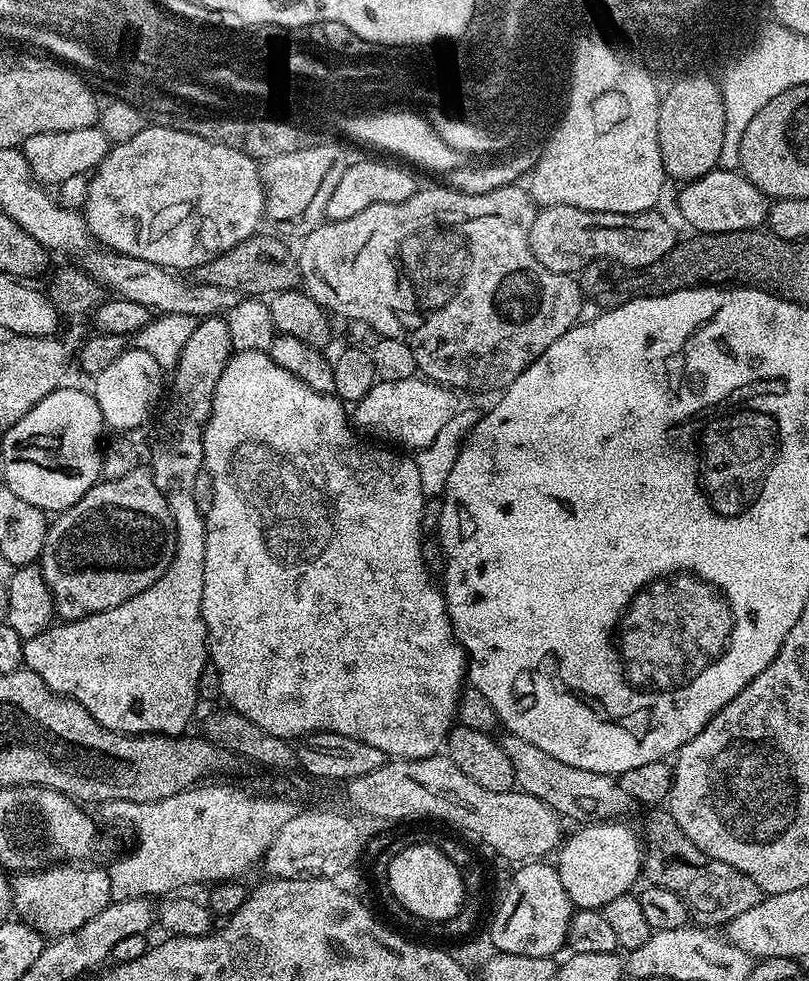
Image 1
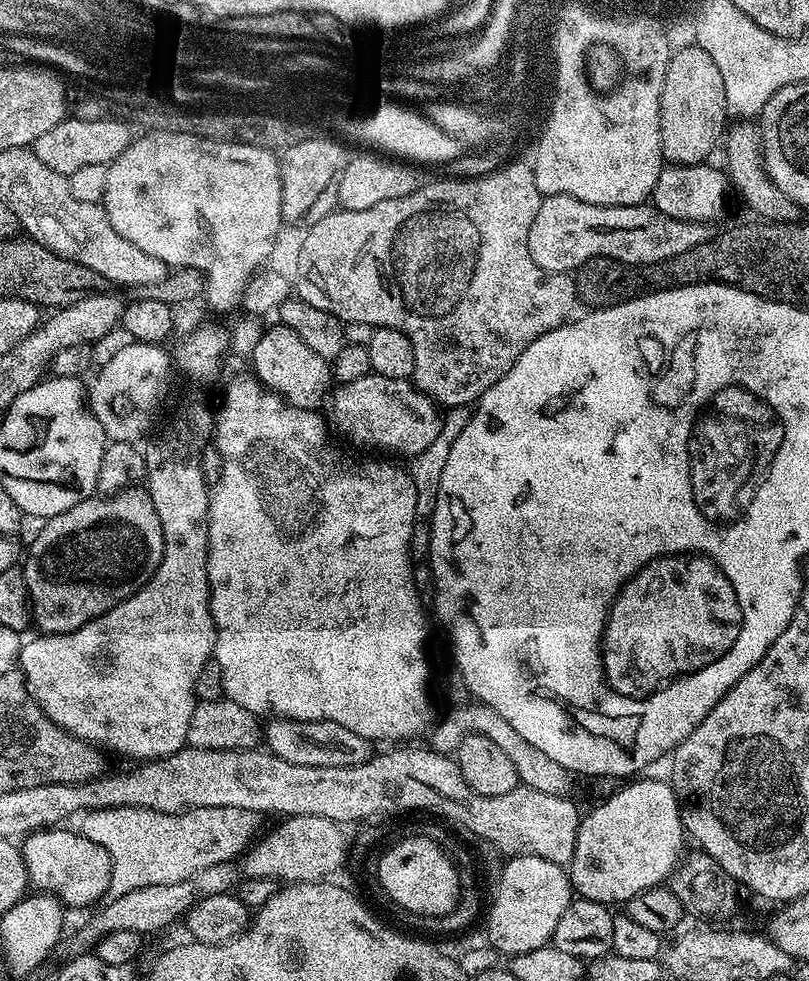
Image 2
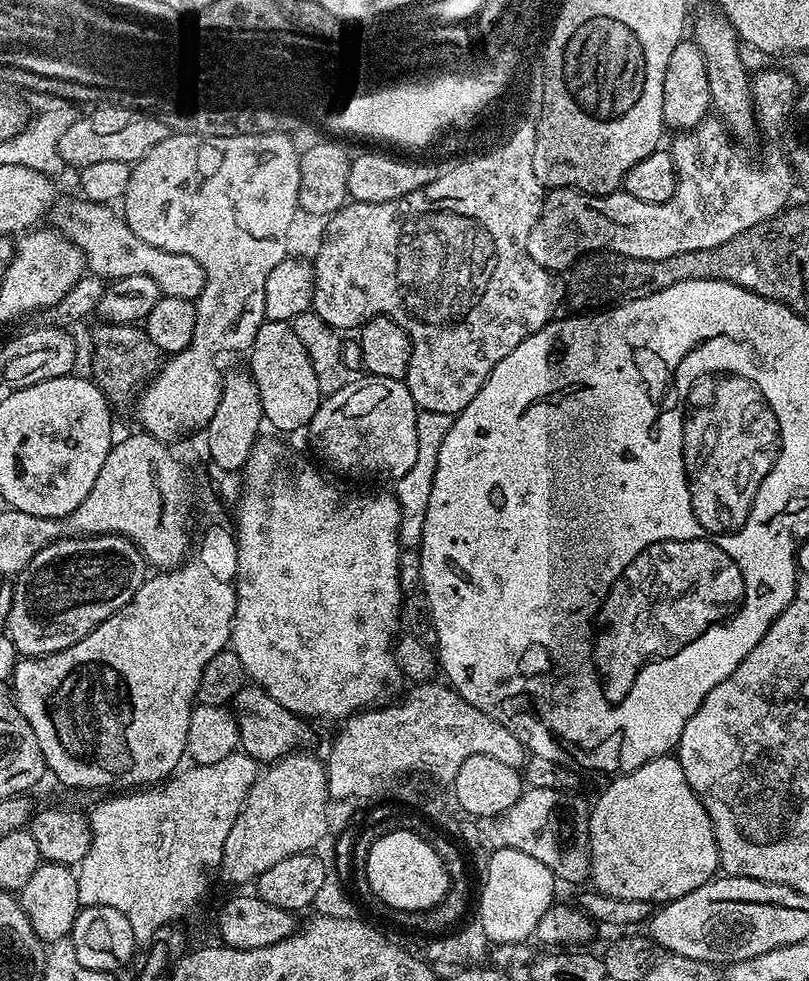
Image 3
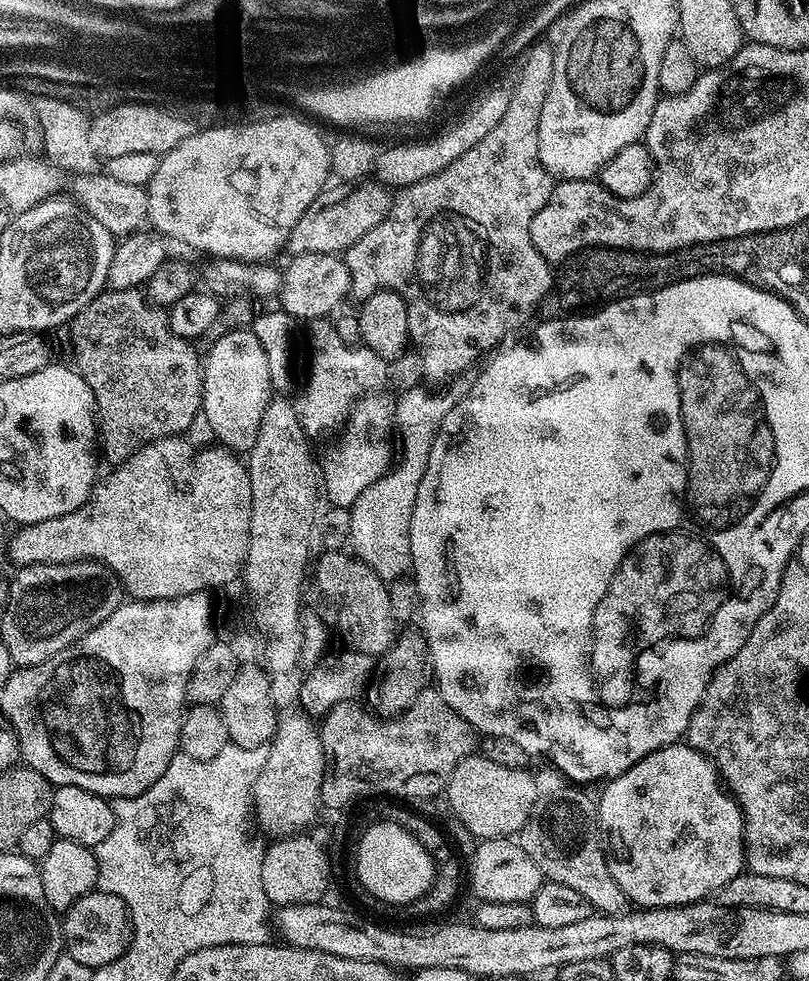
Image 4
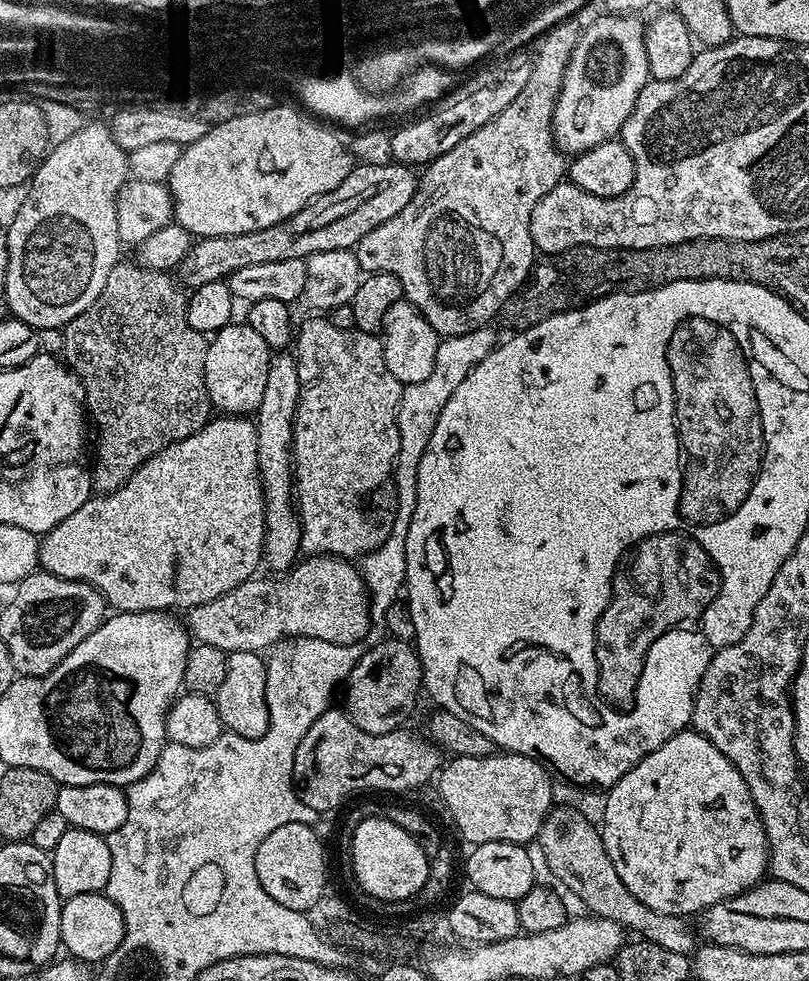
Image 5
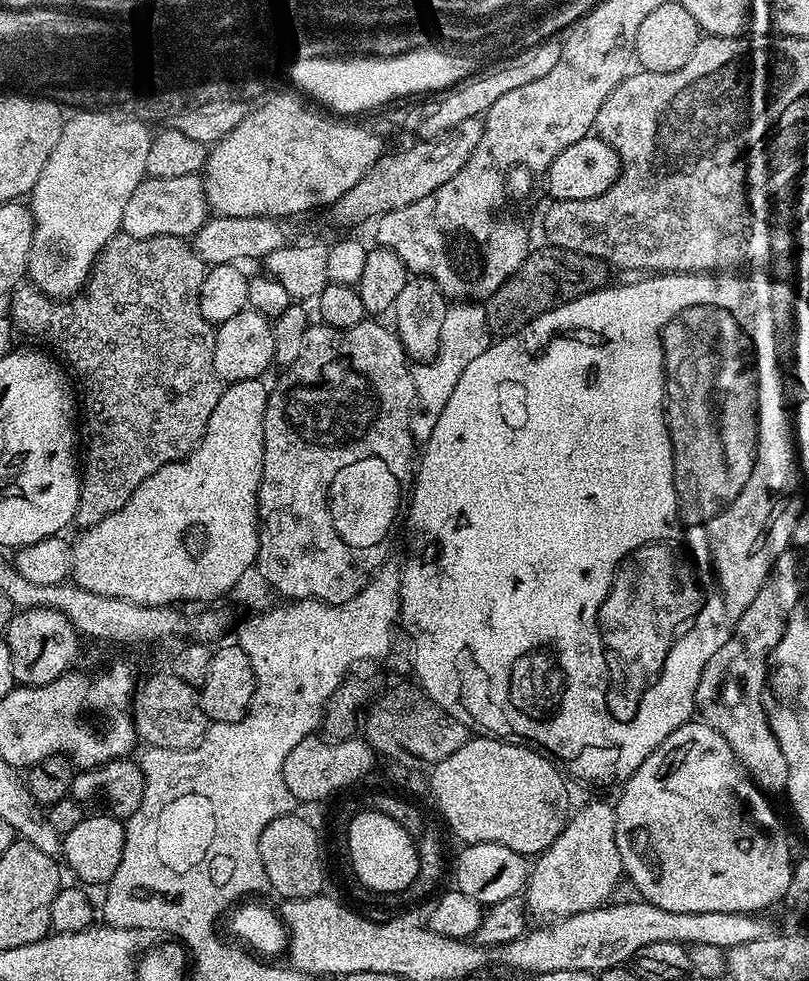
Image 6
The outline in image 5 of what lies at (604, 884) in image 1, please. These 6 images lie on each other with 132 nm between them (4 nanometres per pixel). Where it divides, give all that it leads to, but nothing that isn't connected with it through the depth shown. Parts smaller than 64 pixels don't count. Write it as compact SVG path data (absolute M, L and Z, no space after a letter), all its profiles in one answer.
M685 730L607 789L600 837L618 878L650 910L685 918L765 879L768 839L738 770L700 732Z

